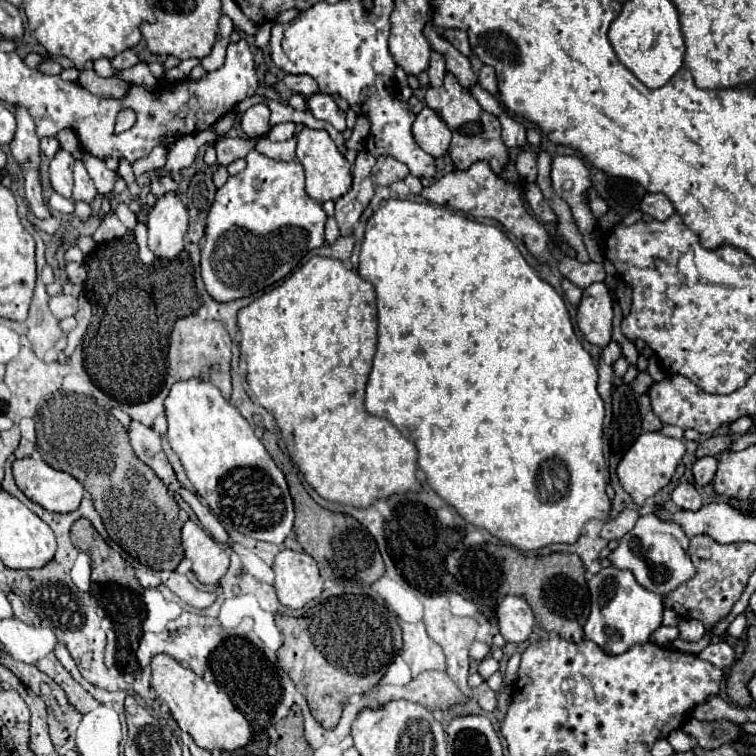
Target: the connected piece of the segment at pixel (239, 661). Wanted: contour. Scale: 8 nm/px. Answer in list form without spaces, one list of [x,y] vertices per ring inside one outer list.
[[[230,637],[224,639],[210,655],[210,669],[214,673],[214,681],[216,685],[232,699],[232,703],[236,705],[236,709],[250,721],[252,729],[254,729],[254,737],[252,737],[252,747],[256,745],[256,755],[264,753],[268,749],[268,727],[270,727],[270,719],[272,713],[278,705],[278,699],[282,695],[282,685],[276,673],[274,663],[270,663],[266,659],[266,655],[248,639],[242,637]]]

